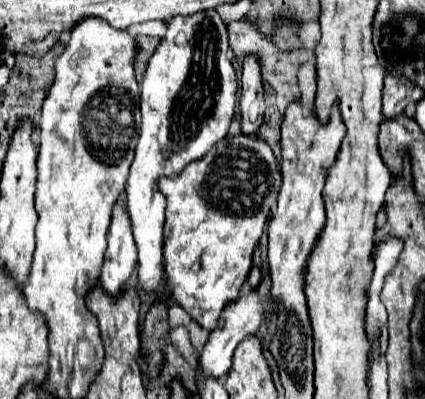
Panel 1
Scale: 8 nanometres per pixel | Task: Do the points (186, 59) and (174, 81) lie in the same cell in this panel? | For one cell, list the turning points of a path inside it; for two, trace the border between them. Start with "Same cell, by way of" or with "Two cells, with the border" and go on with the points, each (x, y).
Same cell, by way of (179, 70)

